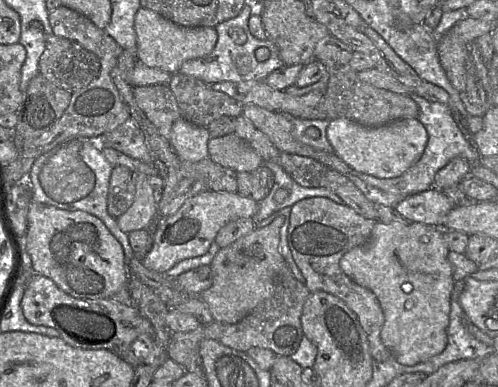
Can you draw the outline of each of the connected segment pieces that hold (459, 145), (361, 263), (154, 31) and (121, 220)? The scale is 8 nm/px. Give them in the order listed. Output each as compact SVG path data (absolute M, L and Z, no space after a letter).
M414 93L408 96L416 102L419 109L417 119L425 127L428 136L426 147L419 160L402 175L394 178L377 178L352 169L352 173L365 183L384 192L401 196L409 196L431 188L435 174L454 158L460 157L467 161L477 159L480 163L481 157L473 142L472 134L470 132L465 134L453 117L453 108L456 107L451 96L449 96L448 104L430 102Z
M377 221L369 239L340 258L342 272L375 294L384 315L381 341L402 365L425 362L440 354L447 345L451 293L455 283L448 252L443 228L418 222L386 224Z
M140 7L135 14L134 29L137 36L138 62L170 74L179 72L184 62L208 55L215 47L218 38L214 27L183 27L158 12L143 7Z
M134 172L133 176L136 188L134 201L125 213L116 218L119 228L125 233L148 228L157 219L155 192L147 175Z

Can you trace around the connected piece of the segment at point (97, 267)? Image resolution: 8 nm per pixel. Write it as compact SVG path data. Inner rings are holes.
M31 201L27 221L25 247L34 272L50 278L67 294L80 299L109 299L128 284L130 272L123 247L98 217L85 211L68 211Z

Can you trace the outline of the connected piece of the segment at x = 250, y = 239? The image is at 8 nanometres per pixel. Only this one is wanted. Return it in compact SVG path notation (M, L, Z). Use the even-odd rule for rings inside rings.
M279 215L269 225L220 248L214 256L210 263L213 284L198 296L207 304L214 321L235 324L273 294L280 271L288 266L279 252L279 227L284 221Z

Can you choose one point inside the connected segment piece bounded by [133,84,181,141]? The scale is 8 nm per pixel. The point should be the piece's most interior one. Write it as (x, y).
(158, 103)

